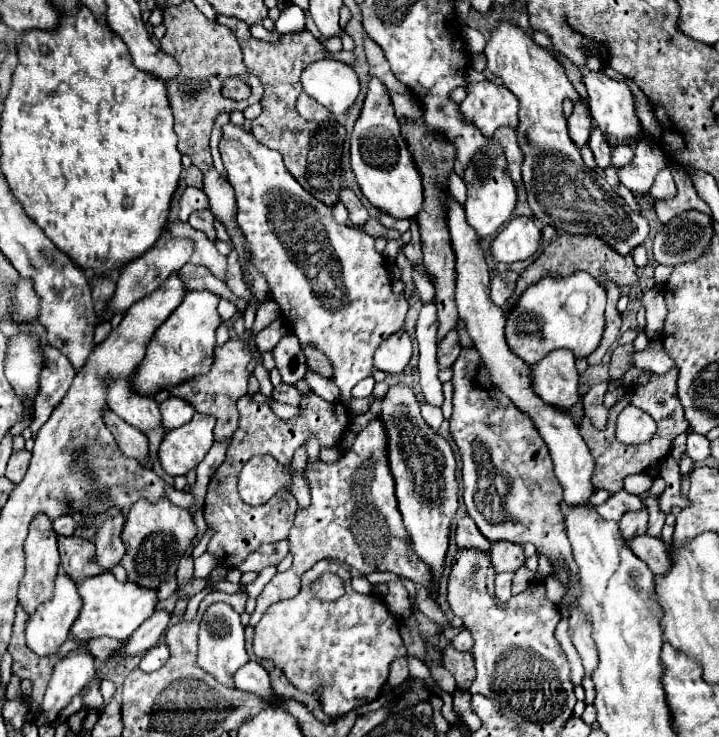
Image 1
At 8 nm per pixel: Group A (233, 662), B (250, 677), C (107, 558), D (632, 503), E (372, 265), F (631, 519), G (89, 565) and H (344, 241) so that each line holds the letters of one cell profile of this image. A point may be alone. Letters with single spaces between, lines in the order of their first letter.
A
B
C
D
E H
F
G

